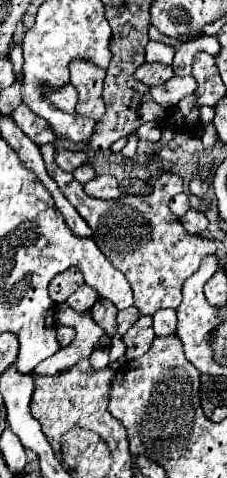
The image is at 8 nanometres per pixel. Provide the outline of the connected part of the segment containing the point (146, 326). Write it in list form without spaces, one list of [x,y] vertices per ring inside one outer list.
[[[140,317],[130,329],[128,333],[122,337],[122,341],[126,343],[126,357],[132,359],[140,359],[152,345],[154,339],[154,331],[152,331],[152,317]]]

